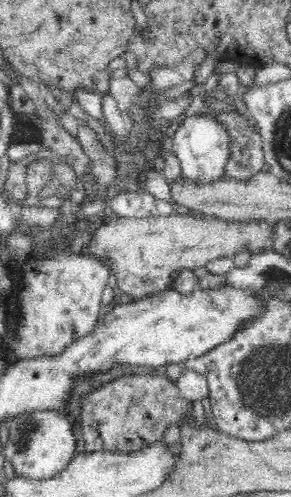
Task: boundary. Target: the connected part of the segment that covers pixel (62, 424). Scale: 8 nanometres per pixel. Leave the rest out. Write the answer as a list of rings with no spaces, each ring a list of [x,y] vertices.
[[[32,409],[14,415],[7,422],[8,440],[4,444],[4,458],[10,460],[16,476],[34,480],[48,480],[60,474],[74,458],[76,439],[68,419],[56,409]]]

